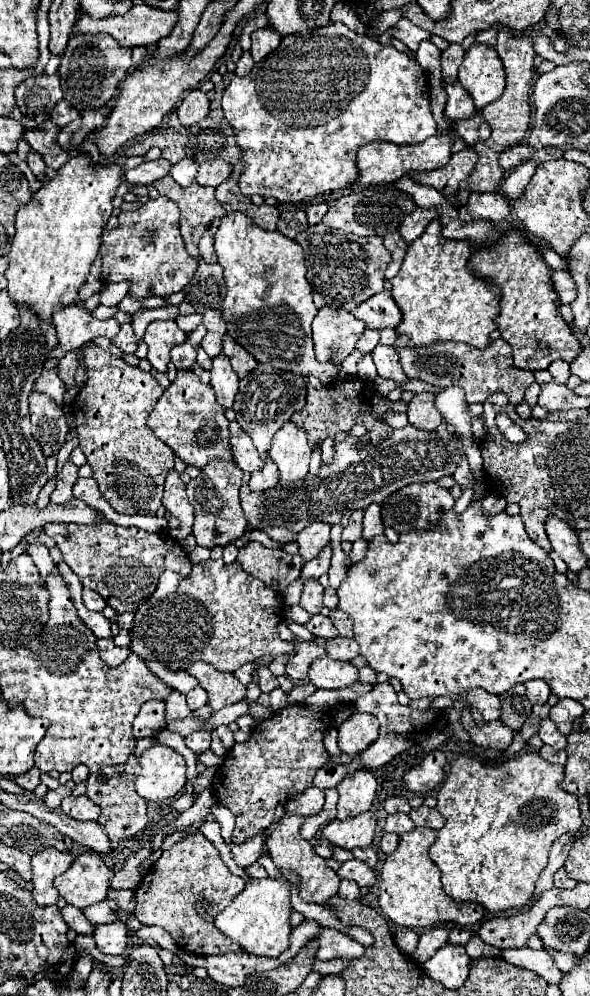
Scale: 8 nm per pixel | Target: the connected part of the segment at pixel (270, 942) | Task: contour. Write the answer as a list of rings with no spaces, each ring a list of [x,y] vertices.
[[[255,879],[245,885],[245,889],[225,907],[215,919],[215,927],[239,943],[247,953],[277,957],[289,947],[289,915],[291,915],[291,901],[289,901],[289,883],[287,879]]]

